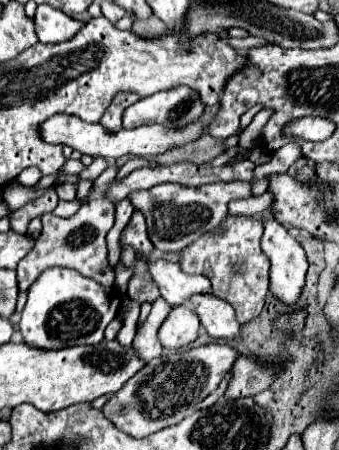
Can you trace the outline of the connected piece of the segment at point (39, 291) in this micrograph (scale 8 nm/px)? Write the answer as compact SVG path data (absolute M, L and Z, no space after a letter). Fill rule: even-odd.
M47 268L27 290L27 304L21 312L19 332L35 348L59 350L77 344L99 344L105 326L117 316L121 294L115 288L103 288L71 268ZM81 336L81 338L77 338Z

